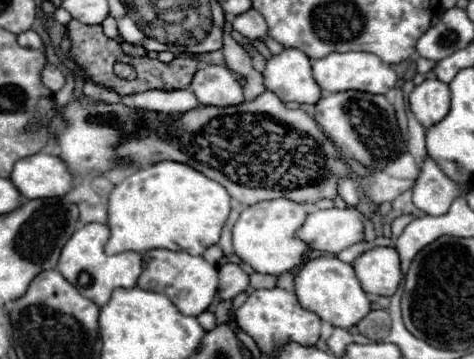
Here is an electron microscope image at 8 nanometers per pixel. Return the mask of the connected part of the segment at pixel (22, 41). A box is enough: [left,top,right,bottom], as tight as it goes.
[17,31,43,49]

